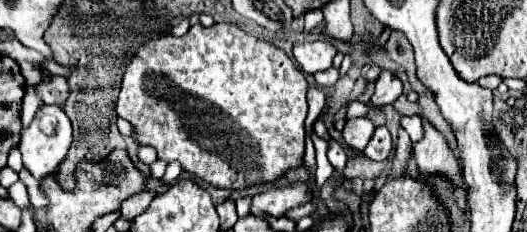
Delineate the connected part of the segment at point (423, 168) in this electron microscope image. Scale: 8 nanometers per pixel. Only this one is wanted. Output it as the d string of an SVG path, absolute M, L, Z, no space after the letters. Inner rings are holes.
M419 114L419 116L421 116L421 122L423 122L423 130L425 130L423 138L417 144L413 144L419 174L421 176L429 176L429 174L449 176L451 182L457 186L457 190L455 190L457 202L465 210L467 208L465 190L463 190L463 184L461 184L461 172L459 172L457 160L453 156L453 150L449 148L445 136L423 114Z

